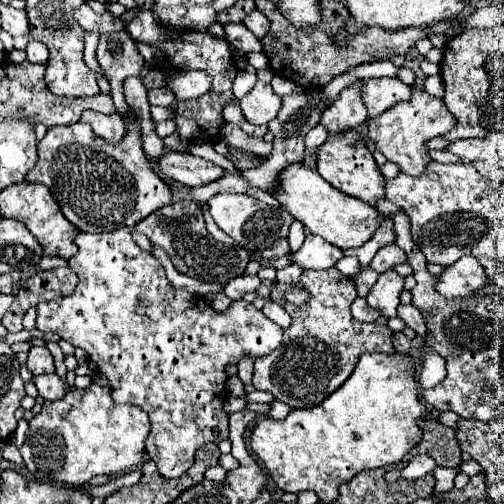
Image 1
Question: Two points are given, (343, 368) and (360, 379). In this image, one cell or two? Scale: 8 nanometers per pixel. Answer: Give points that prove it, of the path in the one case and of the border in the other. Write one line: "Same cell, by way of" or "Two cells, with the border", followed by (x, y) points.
Two cells, with the border (322, 402), (349, 379), (349, 376), (355, 371), (355, 366), (360, 363), (360, 357), (363, 354), (375, 352), (391, 354)

